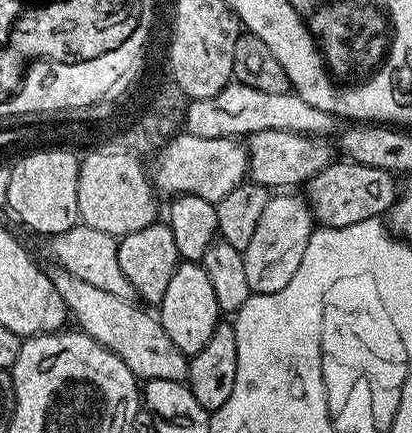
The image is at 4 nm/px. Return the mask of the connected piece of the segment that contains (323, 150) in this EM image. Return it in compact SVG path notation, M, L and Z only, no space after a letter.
M278 130L248 135L247 149L249 152L248 177L258 182L260 186L270 188L304 187L316 174L323 172L323 168L327 168L335 158L335 146L328 137L314 137Z

